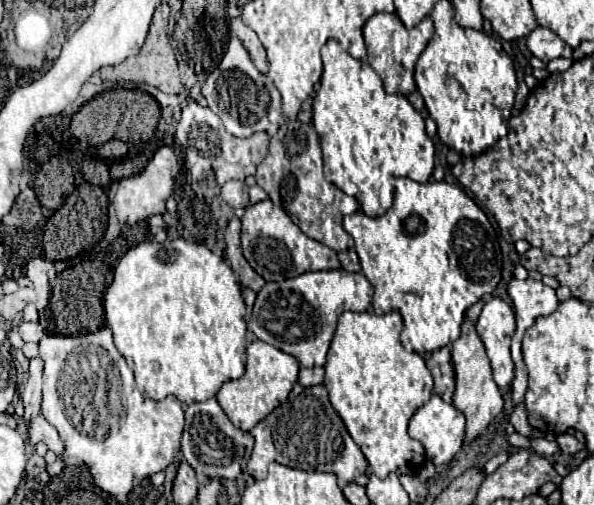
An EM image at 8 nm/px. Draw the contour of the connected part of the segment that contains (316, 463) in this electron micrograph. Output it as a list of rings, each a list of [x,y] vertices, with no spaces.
[[[295,383],[287,403],[271,411],[251,433],[255,437],[255,449],[247,463],[247,473],[255,479],[265,479],[271,461],[303,471],[335,473],[339,487],[345,487],[367,471],[367,459],[351,439],[337,411],[331,407],[325,385],[301,387]]]

